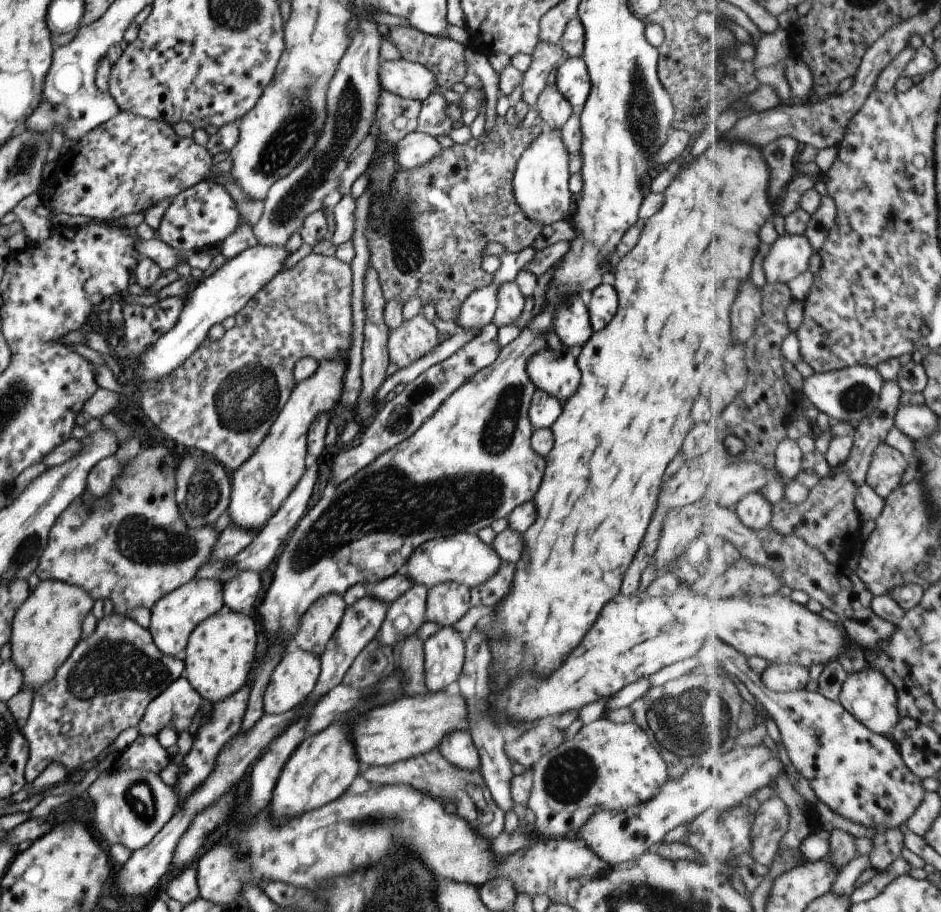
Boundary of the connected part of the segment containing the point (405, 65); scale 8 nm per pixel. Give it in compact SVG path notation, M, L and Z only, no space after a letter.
M380 58L378 74L384 90L407 99L422 102L432 93L440 91L436 74L420 63Z

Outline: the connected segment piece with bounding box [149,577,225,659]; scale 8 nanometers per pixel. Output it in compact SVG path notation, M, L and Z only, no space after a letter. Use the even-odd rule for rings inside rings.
M197 578L179 586L176 590L162 596L151 609L150 634L154 644L164 654L183 659L190 633L204 618L219 612L223 603L223 585L217 579Z

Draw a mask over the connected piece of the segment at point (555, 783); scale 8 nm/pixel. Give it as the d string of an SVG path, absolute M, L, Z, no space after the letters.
M599 717L589 724L583 724L576 735L566 744L562 743L543 754L532 766L533 783L527 807L534 812L535 835L547 838L573 836L590 816L603 810L625 812L652 800L660 788L668 782L668 766L657 746L646 736L636 723L617 723Z

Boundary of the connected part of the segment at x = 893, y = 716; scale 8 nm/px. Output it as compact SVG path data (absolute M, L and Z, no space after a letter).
M876 667L866 668L858 674L851 675L844 685L840 701L846 706L846 710L852 712L856 718L861 719L866 726L869 726L870 730L878 734L892 736L894 729L900 724L901 710L898 687L894 686L884 672Z

